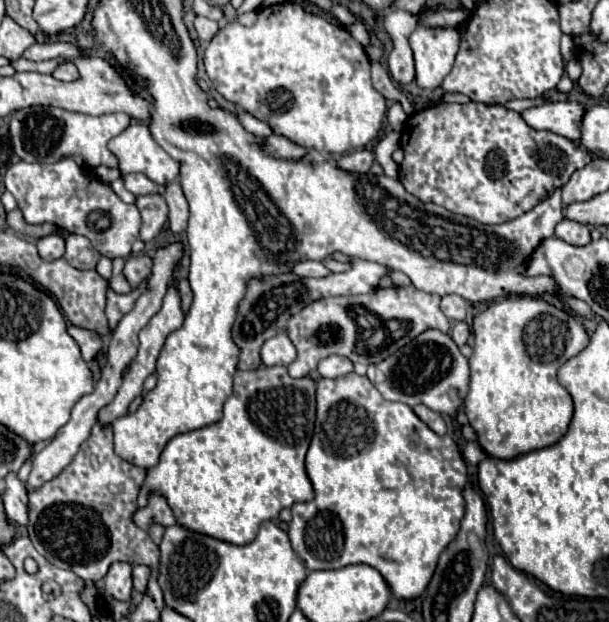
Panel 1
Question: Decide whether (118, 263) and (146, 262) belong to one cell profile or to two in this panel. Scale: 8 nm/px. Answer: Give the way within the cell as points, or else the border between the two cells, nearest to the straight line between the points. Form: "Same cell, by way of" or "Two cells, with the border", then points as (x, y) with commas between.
Two cells, with the border (126, 260), (123, 273), (124, 277), (126, 277), (128, 283), (130, 283), (130, 287), (132, 287), (133, 290)

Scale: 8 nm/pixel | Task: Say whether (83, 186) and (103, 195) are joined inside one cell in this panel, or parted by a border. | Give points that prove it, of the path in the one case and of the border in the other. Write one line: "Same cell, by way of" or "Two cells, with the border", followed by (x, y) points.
Same cell, by way of (93, 190)

